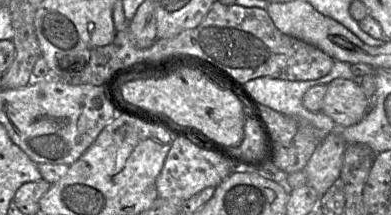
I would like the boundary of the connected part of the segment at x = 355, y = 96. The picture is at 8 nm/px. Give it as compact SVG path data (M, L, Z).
M336 78L327 85L321 112L337 126L357 124L369 110L368 99L358 80Z

